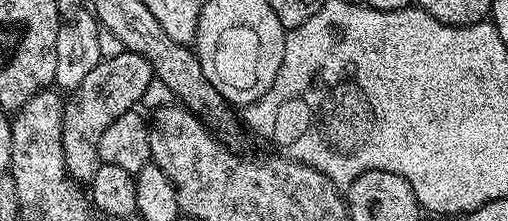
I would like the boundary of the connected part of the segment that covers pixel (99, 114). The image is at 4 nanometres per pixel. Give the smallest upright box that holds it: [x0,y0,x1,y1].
[62,50,153,184]

